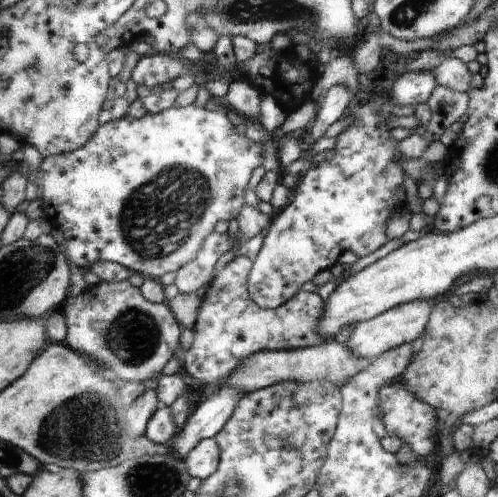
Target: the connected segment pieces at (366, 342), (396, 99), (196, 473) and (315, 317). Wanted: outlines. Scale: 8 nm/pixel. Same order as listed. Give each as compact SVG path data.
M420 299L392 307L373 319L355 325L349 335L350 339L344 345L350 347L357 355L372 360L387 350L414 342L424 332L432 307L428 301Z
M406 71L392 86L391 100L395 104L415 106L426 103L437 80L431 71Z
M214 438L204 439L186 455L183 460L188 474L203 481L216 472L219 463L219 446Z
M236 256L209 282L209 290L206 290L198 309L192 346L180 352L181 369L204 382L206 387L223 381L256 352L294 350L325 341L318 332L325 300L318 293L300 290L278 308L261 309L249 297L246 286L253 264L248 257Z

